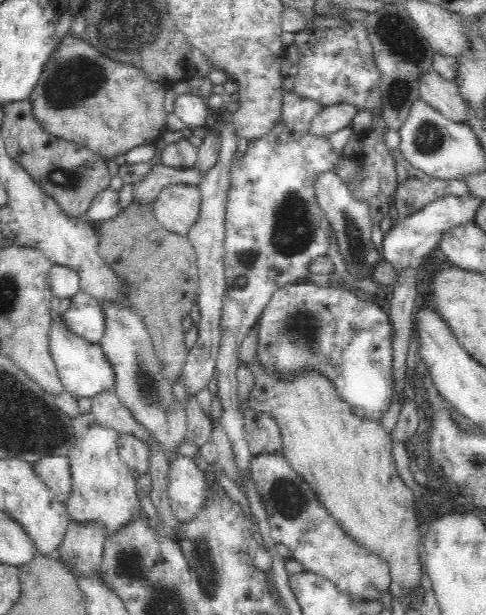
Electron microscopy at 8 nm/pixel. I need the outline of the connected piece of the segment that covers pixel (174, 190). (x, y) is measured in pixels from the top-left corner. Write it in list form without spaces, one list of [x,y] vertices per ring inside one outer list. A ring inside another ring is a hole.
[[[173,184],[165,187],[152,203],[156,222],[168,232],[187,236],[199,217],[201,202],[197,186]]]

